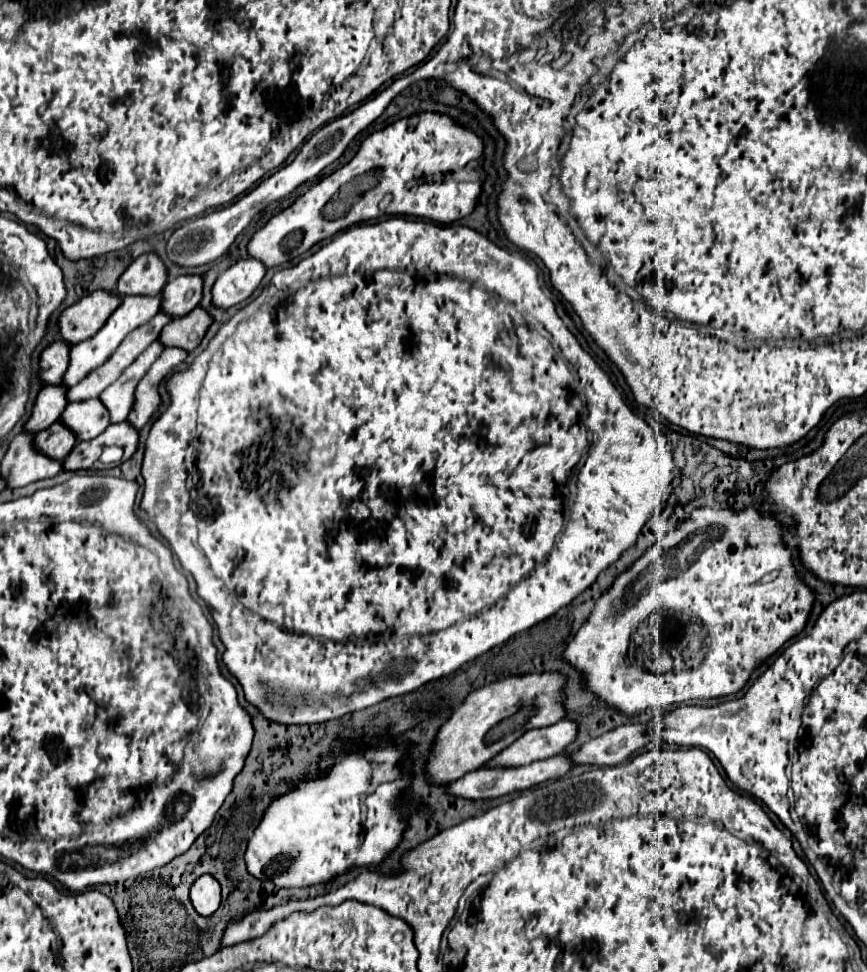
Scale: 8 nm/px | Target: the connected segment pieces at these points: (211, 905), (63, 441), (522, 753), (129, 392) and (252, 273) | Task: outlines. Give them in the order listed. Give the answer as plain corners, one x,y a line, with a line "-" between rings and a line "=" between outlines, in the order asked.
200,876
190,888
190,900
198,914
210,916
220,906
220,884
212,876
=
60,420
54,422
48,430
42,430
40,434
36,434
36,450
40,450
42,454
56,458
56,460
64,460
70,450
76,446
76,434
64,426
=
560,720
552,726
524,732
514,744
504,748
488,766
522,766
536,760
560,754
578,736
580,724
574,720
=
160,340
152,342
144,350
144,354
140,354
140,358
136,358
136,362
128,370
124,370
124,374
112,386
108,386
108,390
104,390
104,394
100,398
110,412
112,424
128,418
128,414
132,410
134,394
136,394
136,382
140,382
140,378
144,378
144,374
156,362
156,358
162,354
162,350
164,350
164,344
=
246,258
232,264
214,284
212,300
220,308
230,308
252,296
266,274
266,266
260,260

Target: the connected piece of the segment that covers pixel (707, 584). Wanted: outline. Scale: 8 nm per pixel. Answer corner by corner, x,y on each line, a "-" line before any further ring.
702,508
694,510
686,522
648,548
632,568
616,578
612,588
598,598
588,622
568,644
564,658
584,672
590,690
614,704
624,718
632,718
629,724
642,724
637,722
639,715
652,713
654,718
670,704
738,692
762,660
802,632
812,604
814,594
796,574
790,550
780,538
778,522
764,518
756,508
740,514

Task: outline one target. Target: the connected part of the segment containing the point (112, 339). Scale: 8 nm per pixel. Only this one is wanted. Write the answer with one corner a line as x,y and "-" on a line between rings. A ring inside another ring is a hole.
160,294
158,296
128,296
128,298
122,298
122,304
118,306
116,312
112,312
112,316
106,320
106,324
98,330
98,334
94,334
92,338
72,346
72,350
70,350
70,366
68,366
68,370
64,374
64,380
62,380
64,386
78,384
88,372
92,372
94,368
102,366
116,352
120,342
132,330
136,330
138,326
146,324
148,320
152,320
160,312
160,306
162,306
162,296

